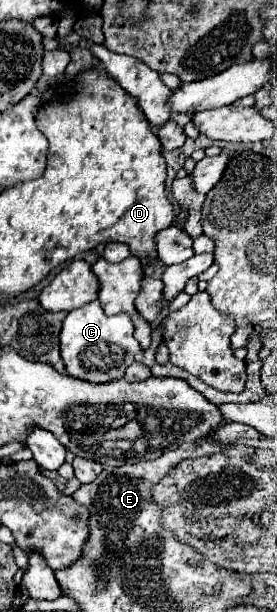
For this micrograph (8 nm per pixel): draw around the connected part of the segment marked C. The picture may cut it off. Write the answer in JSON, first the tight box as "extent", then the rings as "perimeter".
{"extent":[60,300,142,384],"perimeter":[[[94,300],[78,310],[68,312],[68,316],[64,318],[60,332],[60,352],[66,372],[70,376],[94,384],[104,384],[122,378],[126,368],[136,360],[142,348],[134,338],[134,326],[130,322],[130,316],[106,316],[100,308],[100,302]]]}

